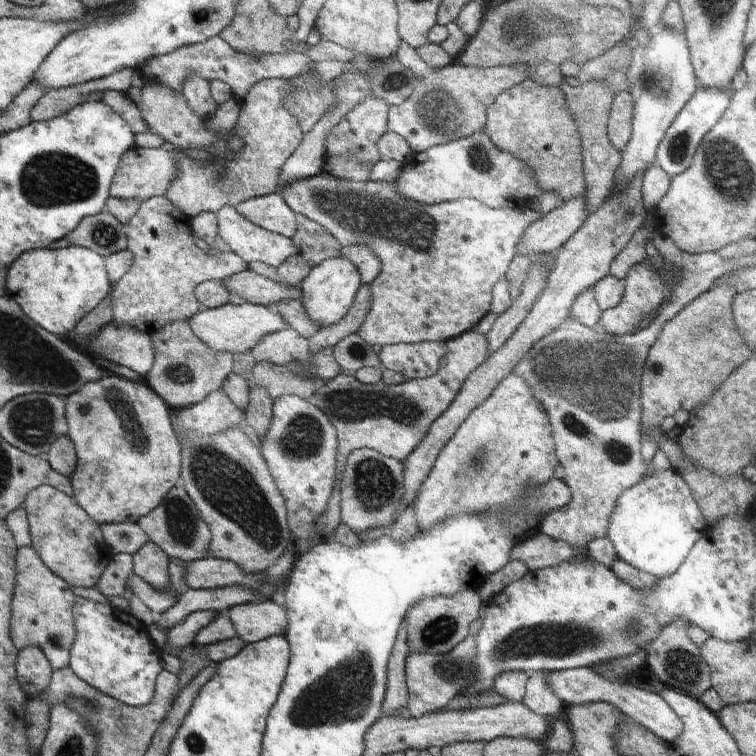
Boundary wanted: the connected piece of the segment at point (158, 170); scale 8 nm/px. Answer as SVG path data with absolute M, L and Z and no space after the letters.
M135 145L122 154L109 192L112 197L118 199L146 201L166 195L168 186L178 178L176 174L178 174L178 166L174 162L173 151L167 147L146 149Z

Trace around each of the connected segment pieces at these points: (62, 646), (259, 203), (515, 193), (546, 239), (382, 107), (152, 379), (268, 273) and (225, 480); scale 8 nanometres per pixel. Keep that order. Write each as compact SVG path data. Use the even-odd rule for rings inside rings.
M22 546L17 549L16 562L16 588L12 598L12 620L10 635L14 646L18 651L26 646L36 646L40 648L46 656L52 670L62 669L69 665L70 648L76 636L76 624L74 624L74 610L72 606L78 602L78 595L70 590L70 584L53 574L40 559L31 546Z
M273 193L244 200L235 210L246 220L269 232L290 239L297 232L296 215L279 194Z
M483 131L433 145L424 153L413 152L402 164L402 171L395 181L398 193L424 206L475 199L492 209L519 210L542 194L531 171L510 153L496 148Z
M582 197L566 200L557 209L536 220L520 238L517 254L553 254L566 244L588 218L586 200Z
M369 97L360 103L357 103L349 112L342 116L339 124L336 124L324 142L324 159L330 160L334 156L352 156L361 164L373 163L381 161L377 143L378 140L388 131L387 115L389 114L389 106L380 98Z
M174 320L150 335L154 365L145 383L154 390L171 411L180 411L206 400L208 394L222 390L224 380L235 371L230 352L212 352L192 332L186 320Z
M298 253L296 256L290 256L290 258L276 268L257 261L251 263L248 268L254 273L264 276L264 278L270 278L270 280L276 280L280 284L297 286L310 274L312 267Z
M173 426L173 429L181 448L180 477L184 481L184 490L188 492L188 496L190 496L190 499L196 504L200 516L202 516L202 520L208 524L212 536L210 544L208 544L208 557L196 561L184 561L184 568L186 568L186 574L184 574L184 576L186 576L186 588L192 588L194 590L220 590L220 588L238 588L238 586L242 586L242 588L248 588L248 590L254 590L254 592L256 592L256 590L262 590L262 586L270 584L270 578L266 576L266 571L271 566L271 563L280 558L280 556L283 556L284 552L291 546L295 547L298 552L300 550L299 547L293 544L294 537L287 524L287 512L284 500L282 496L280 496L278 488L276 488L272 474L268 471L266 460L262 458L259 448L257 448L249 437L236 426L234 426L234 428L226 428L224 432L212 434L212 436L198 434L198 432L194 432L194 430L184 430L184 428L178 428L178 426Z

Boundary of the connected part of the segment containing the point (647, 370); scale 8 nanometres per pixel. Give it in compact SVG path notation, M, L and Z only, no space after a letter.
M730 284L712 285L704 294L694 298L679 314L676 314L669 322L664 322L662 332L654 340L654 344L648 350L646 364L642 372L640 382L641 402L641 426L640 428L658 428L666 417L673 417L678 410L690 410L706 404L710 396L716 392L716 388L728 379L728 376L746 360L752 358L752 350L744 342L744 338L738 332L738 326L734 323L732 304L738 290Z

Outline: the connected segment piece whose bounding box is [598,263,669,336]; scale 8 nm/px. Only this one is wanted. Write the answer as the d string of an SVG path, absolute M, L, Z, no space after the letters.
M644 263L632 266L624 282L624 295L620 300L620 305L603 311L600 316L598 328L610 335L630 335L643 329L647 324L642 318L646 318L646 316L650 316L650 312L658 310L669 293L669 288L662 284L662 279L654 272L654 268L646 266Z

